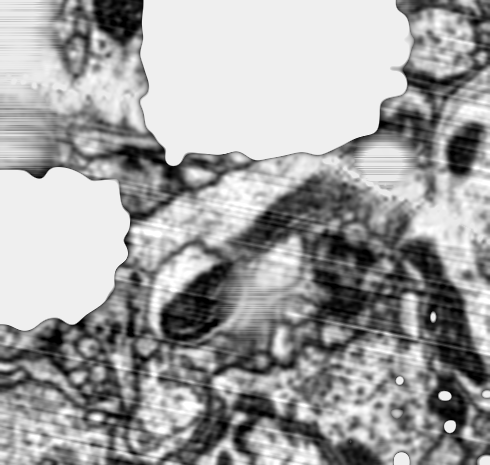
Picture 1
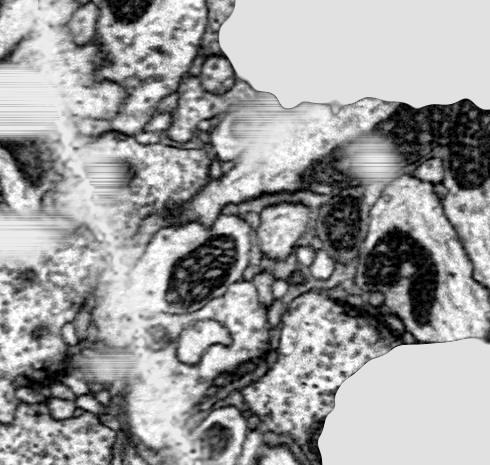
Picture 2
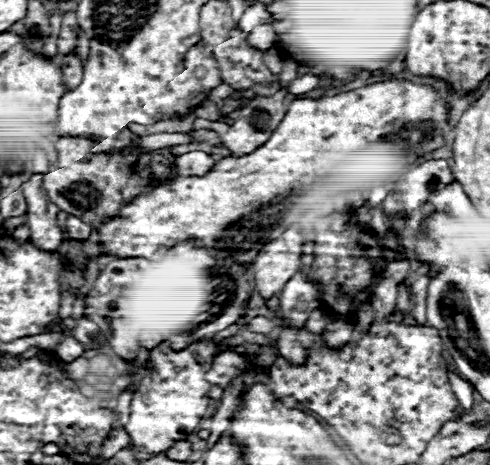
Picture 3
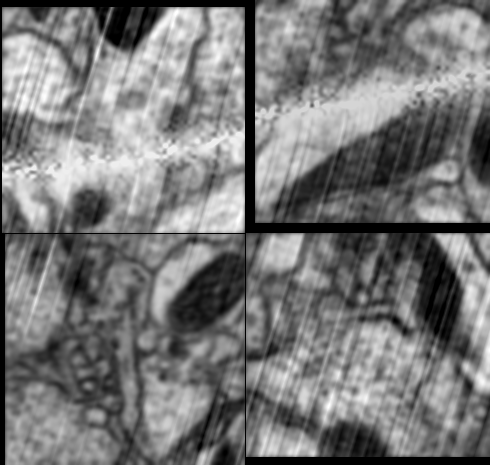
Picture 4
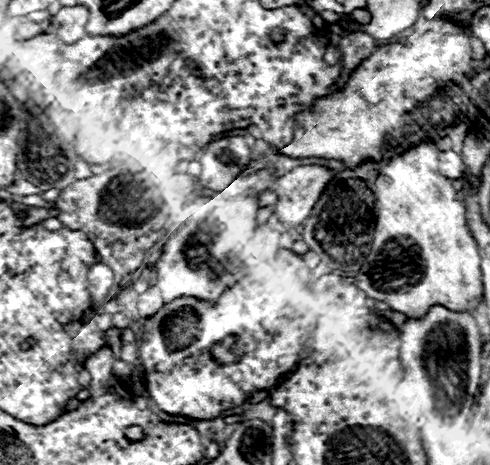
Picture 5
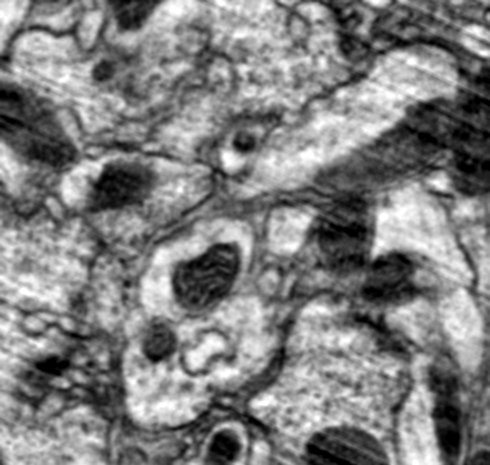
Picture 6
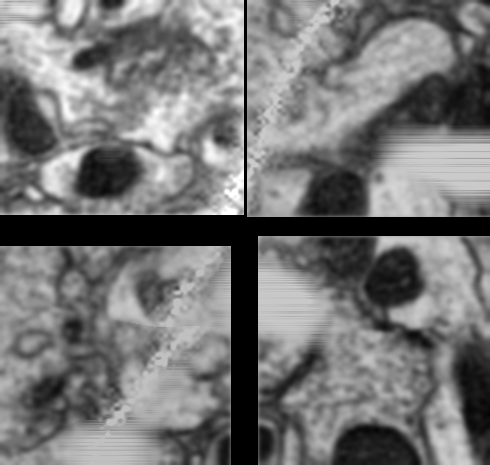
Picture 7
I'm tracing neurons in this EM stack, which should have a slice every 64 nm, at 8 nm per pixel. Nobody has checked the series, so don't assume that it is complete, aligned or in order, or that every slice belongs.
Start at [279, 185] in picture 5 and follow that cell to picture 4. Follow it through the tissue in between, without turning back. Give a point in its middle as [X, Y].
[281, 252]

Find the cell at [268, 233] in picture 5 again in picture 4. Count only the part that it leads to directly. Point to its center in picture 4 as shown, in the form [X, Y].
[279, 313]

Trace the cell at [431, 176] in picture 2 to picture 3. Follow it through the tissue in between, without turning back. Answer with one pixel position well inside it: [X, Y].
[412, 189]

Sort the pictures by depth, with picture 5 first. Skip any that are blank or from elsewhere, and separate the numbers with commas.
5, 7, 6, 2, 4, 1, 3

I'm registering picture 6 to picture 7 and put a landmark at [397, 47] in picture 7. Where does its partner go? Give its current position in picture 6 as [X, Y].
[404, 71]

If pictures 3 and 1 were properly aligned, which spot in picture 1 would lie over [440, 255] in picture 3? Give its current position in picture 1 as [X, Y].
[436, 266]

